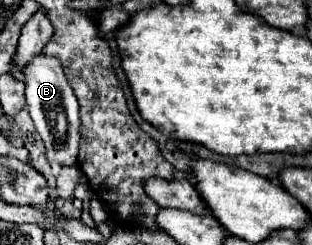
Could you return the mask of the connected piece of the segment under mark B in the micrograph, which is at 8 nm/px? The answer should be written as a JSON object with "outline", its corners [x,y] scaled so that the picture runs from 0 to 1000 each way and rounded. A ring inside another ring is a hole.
{"outline":[[[115,224],[96,241],[83,273],[71,273],[77,347],[83,347],[83,437],[96,478],[147,592],[147,641],[160,665],[186,673],[237,673],[250,657],[250,592],[256,592],[256,469],[250,412],[218,347],[199,257],[154,224]]]}

